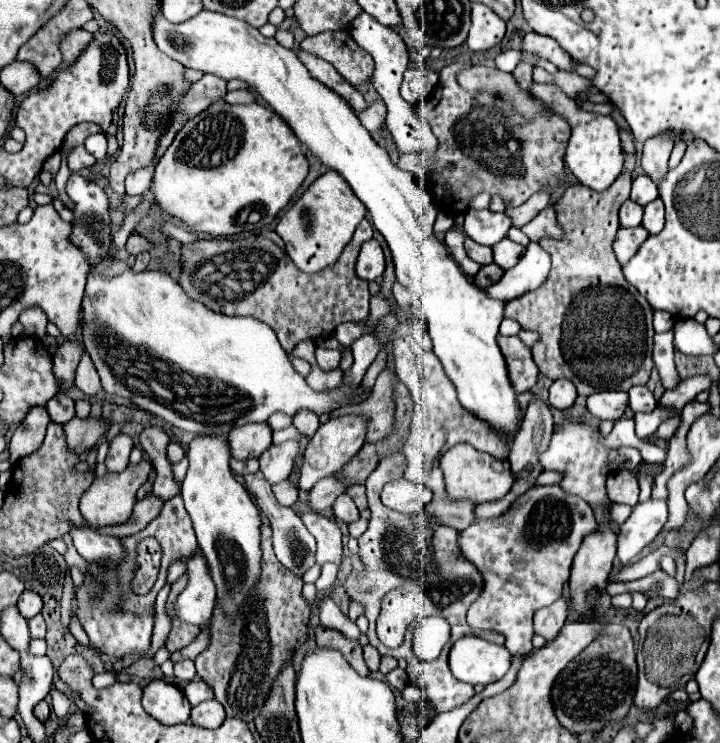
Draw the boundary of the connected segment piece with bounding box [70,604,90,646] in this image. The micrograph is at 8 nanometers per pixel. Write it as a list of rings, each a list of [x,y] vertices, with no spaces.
[[[72,604],[72,618],[70,618],[70,632],[72,632],[72,636],[80,642],[80,644],[84,644],[84,646],[90,646],[90,640],[88,640],[88,636],[86,636],[86,632],[84,632],[84,628],[82,628],[82,624],[78,624],[78,618],[74,616],[74,604]]]

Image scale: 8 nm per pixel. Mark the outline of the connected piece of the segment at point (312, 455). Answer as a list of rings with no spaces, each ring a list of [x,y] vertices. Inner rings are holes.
[[[340,416],[340,418],[330,418],[326,424],[322,424],[316,430],[316,434],[310,438],[310,444],[304,452],[300,492],[310,492],[310,488],[318,480],[340,472],[340,468],[344,468],[344,464],[348,464],[364,446],[364,436],[366,436],[366,420],[362,416]]]

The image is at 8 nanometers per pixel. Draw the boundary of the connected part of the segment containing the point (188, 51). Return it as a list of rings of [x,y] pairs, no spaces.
[[[202,10],[198,16],[192,20],[186,20],[182,24],[172,24],[164,16],[158,16],[154,22],[154,40],[158,48],[180,62],[186,68],[196,68],[214,76],[220,76],[222,80],[242,80],[250,88],[254,88],[270,106],[276,114],[280,114],[292,132],[298,136],[302,144],[308,146],[308,150],[318,156],[318,160],[328,166],[330,170],[338,172],[352,192],[364,202],[364,206],[370,212],[370,220],[374,228],[384,236],[388,242],[388,248],[394,258],[396,266],[396,278],[398,282],[408,288],[412,294],[418,296],[420,300],[420,312],[428,324],[428,332],[434,344],[434,354],[444,366],[446,376],[456,388],[458,400],[462,408],[466,408],[470,414],[478,416],[478,420],[486,422],[496,434],[504,436],[508,444],[514,442],[516,432],[520,430],[520,418],[522,418],[522,408],[518,404],[518,392],[514,390],[506,360],[498,348],[496,336],[498,336],[498,326],[504,320],[504,302],[488,298],[476,284],[472,284],[466,274],[458,268],[458,264],[452,260],[450,252],[446,250],[444,244],[438,242],[434,236],[434,220],[438,214],[438,208],[434,204],[432,194],[428,194],[418,182],[416,176],[410,172],[400,170],[388,156],[388,150],[380,146],[372,134],[362,126],[358,114],[350,108],[348,102],[344,102],[334,90],[324,88],[320,80],[314,80],[306,66],[298,60],[294,50],[288,50],[276,42],[276,38],[266,38],[260,34],[260,30],[248,26],[242,20],[234,20],[226,14]]]

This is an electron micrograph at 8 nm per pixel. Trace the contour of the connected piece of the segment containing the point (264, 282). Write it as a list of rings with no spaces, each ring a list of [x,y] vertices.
[[[362,220],[348,242],[348,246],[342,250],[340,258],[324,268],[318,274],[306,274],[296,268],[296,264],[286,256],[286,250],[282,244],[282,238],[276,232],[262,232],[250,238],[242,240],[228,240],[228,238],[210,238],[210,240],[198,240],[194,244],[186,244],[182,248],[182,276],[180,286],[184,288],[190,298],[202,302],[210,310],[224,312],[228,316],[254,316],[262,322],[266,322],[278,336],[282,348],[286,352],[292,352],[292,348],[302,340],[318,340],[334,334],[336,326],[342,322],[360,322],[368,318],[368,282],[358,280],[354,272],[354,264],[360,252],[360,246],[372,238],[372,226],[368,220]]]

